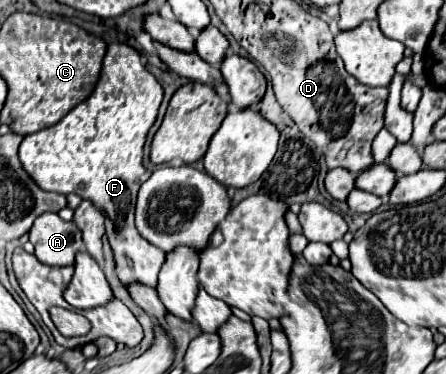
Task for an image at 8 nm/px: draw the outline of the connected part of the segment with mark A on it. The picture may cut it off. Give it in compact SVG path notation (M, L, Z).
M57 213L39 215L29 231L29 241L35 245L35 257L49 267L73 265L75 255L85 251L77 225L63 221Z

